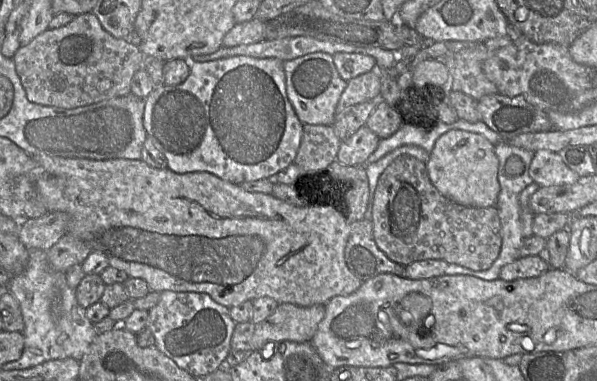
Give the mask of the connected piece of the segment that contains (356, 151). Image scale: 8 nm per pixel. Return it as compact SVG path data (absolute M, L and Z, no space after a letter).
M364 125L350 138L341 142L337 160L347 166L363 165L377 149L379 141L380 138Z

